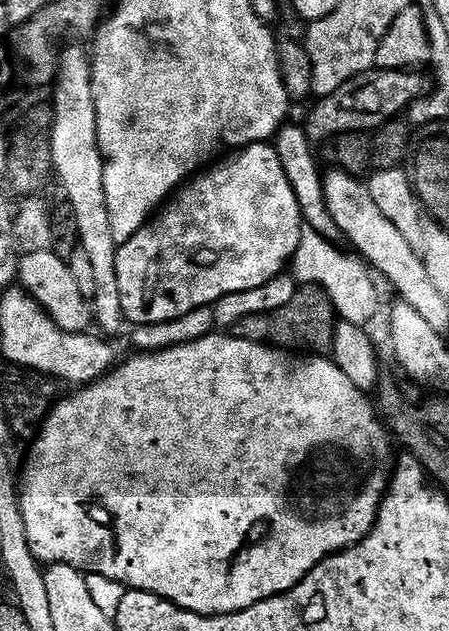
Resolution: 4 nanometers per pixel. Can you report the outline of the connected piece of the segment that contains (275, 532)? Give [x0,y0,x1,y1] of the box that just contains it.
[19,333,389,615]

